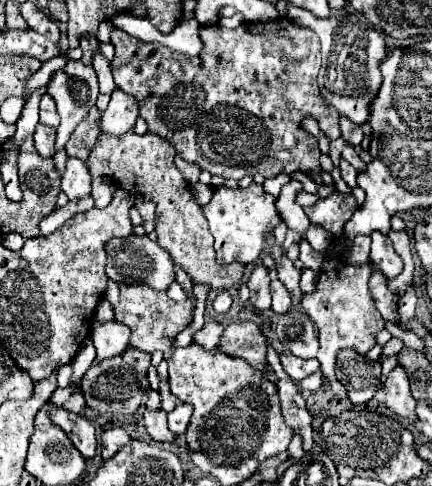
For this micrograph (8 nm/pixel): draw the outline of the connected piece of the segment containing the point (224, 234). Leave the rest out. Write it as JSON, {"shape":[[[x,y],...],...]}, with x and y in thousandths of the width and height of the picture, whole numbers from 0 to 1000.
{"shape":[[[588,374],[574,387],[546,391],[532,391],[523,383],[500,387],[486,420],[472,428],[472,444],[486,461],[486,481],[495,486],[495,514],[505,543],[537,543],[537,539],[579,543],[597,535],[606,527],[620,481],[634,477],[634,469],[653,457],[639,432],[639,407],[630,399],[616,399],[606,383]]]}

